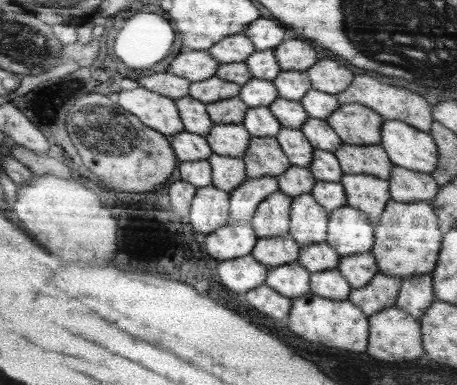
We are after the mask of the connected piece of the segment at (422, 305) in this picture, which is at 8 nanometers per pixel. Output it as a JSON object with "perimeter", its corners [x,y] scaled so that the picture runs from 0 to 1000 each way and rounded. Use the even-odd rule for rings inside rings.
{"perimeter":[[[928,709],[880,725],[867,795],[891,805],[902,823],[923,829],[952,777],[950,722],[941,709]]]}

